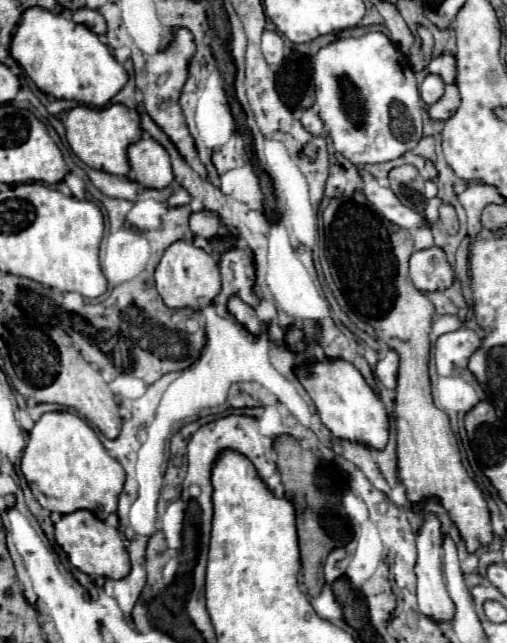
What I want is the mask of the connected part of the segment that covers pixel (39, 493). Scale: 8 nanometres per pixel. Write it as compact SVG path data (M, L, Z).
M69 411L41 415L29 433L29 443L21 457L21 473L43 509L61 515L87 509L101 519L117 511L117 499L125 483L125 469L121 463L109 457L97 433Z

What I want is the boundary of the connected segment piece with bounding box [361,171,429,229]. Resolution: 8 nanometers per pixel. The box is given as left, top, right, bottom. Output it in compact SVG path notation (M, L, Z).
M361 171L361 177L363 177L363 193L365 193L365 197L377 207L377 211L385 219L389 219L391 223L395 223L395 225L399 225L403 229L429 227L425 215L415 213L413 209L405 207L389 187L379 185L367 171Z

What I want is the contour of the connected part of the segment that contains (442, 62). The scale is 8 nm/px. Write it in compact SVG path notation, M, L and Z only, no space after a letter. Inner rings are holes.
M439 55L439 57L435 57L435 59L429 63L427 69L429 69L429 73L441 75L441 79L443 79L445 83L453 83L453 81L455 81L457 69L455 69L455 57L453 57L453 55Z

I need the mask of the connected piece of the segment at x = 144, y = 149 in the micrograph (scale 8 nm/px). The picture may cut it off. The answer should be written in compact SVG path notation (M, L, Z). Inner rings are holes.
M143 137L129 145L129 163L135 181L143 187L165 189L175 179L169 153L153 137Z

